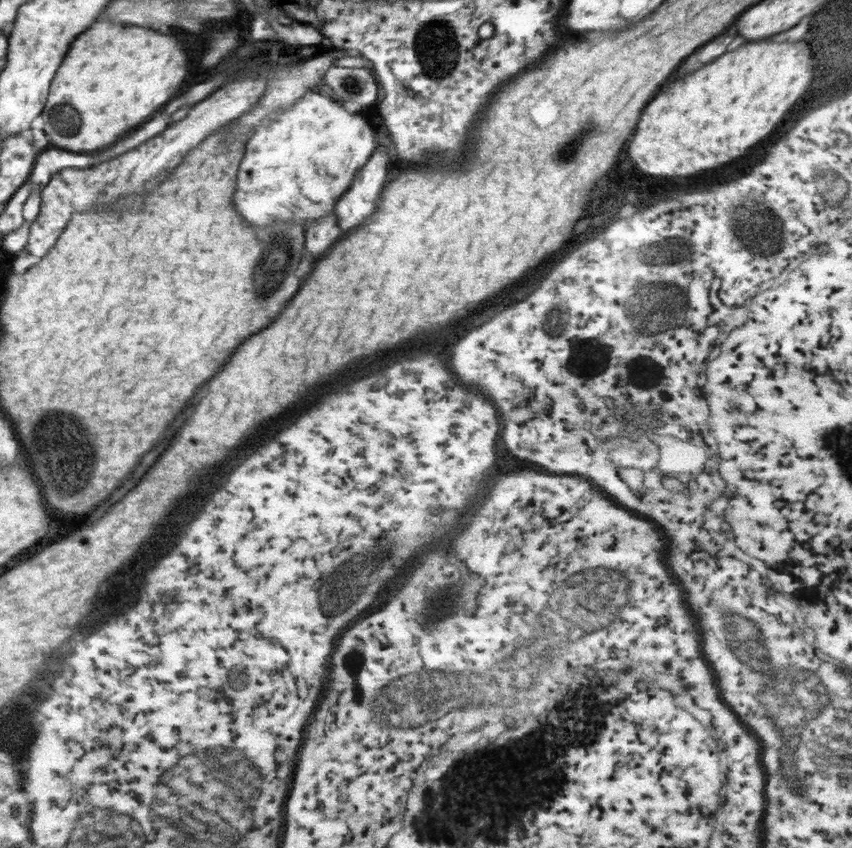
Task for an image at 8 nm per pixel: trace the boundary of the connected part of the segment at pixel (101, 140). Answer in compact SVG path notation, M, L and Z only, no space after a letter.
M108 20L96 22L82 40L76 40L72 54L68 54L68 62L64 62L64 70L56 76L47 110L41 115L46 120L44 130L48 139L52 138L51 146L72 152L96 152L110 148L170 104L188 76L186 62L188 56L176 36L164 36L140 26L112 24Z

